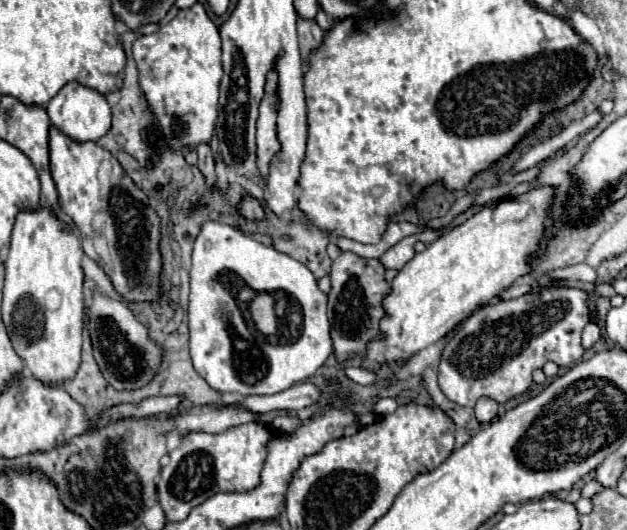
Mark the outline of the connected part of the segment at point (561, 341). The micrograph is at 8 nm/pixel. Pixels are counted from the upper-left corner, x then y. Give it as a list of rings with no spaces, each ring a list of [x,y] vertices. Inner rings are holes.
[[[556,288],[542,290],[536,294],[526,294],[508,302],[496,302],[492,306],[482,306],[476,310],[450,338],[442,352],[438,384],[442,392],[460,406],[474,406],[478,398],[488,396],[496,402],[508,402],[514,396],[528,392],[532,386],[532,372],[542,368],[548,360],[558,366],[572,366],[584,354],[582,330],[590,322],[590,296],[580,288]]]

